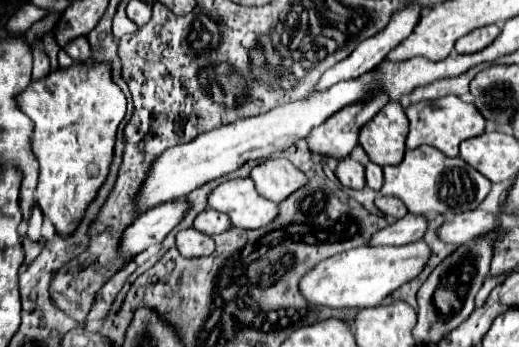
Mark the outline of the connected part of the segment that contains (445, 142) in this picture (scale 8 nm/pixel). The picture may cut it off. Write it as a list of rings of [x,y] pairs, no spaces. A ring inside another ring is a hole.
[[[445,96],[435,102],[417,102],[407,106],[405,110],[409,118],[409,134],[407,134],[407,148],[419,148],[421,144],[435,146],[445,156],[457,156],[459,144],[467,138],[479,136],[485,132],[485,118],[479,114],[479,110],[473,104],[463,102],[457,96]]]

